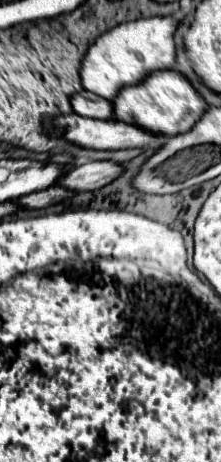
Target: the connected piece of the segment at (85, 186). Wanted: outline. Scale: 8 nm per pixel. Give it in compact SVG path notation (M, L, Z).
M91 161L71 169L65 177L59 179L59 185L71 191L95 191L115 181L125 167L115 161Z

